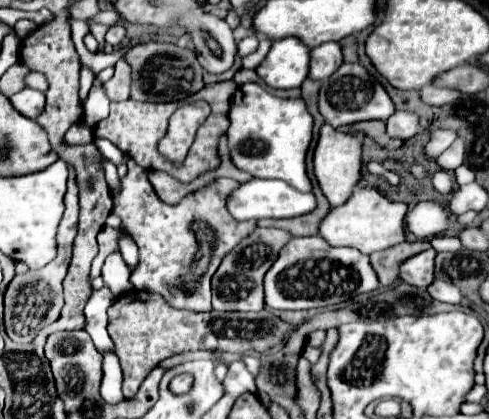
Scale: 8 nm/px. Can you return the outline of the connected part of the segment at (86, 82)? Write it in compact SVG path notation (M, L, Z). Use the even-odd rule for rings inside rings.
M82 67L81 91L79 91L81 103L85 103L85 99L87 99L87 91L90 91L92 84L93 84L93 73L91 73L91 69L87 69L87 67Z

